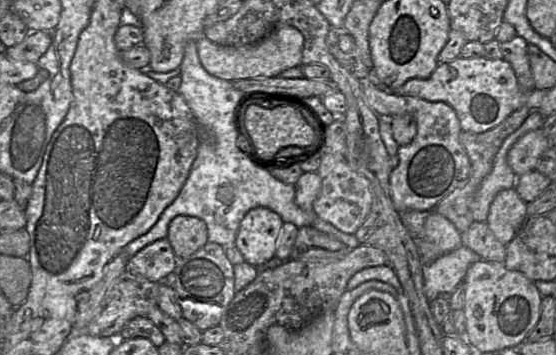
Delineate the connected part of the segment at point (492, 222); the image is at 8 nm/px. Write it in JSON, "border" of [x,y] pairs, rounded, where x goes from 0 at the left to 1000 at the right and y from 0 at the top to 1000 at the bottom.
{"border":[[[917,530],[892,546],[881,575],[874,628],[890,668],[912,690],[937,645],[948,611],[948,572],[926,530]]]}

